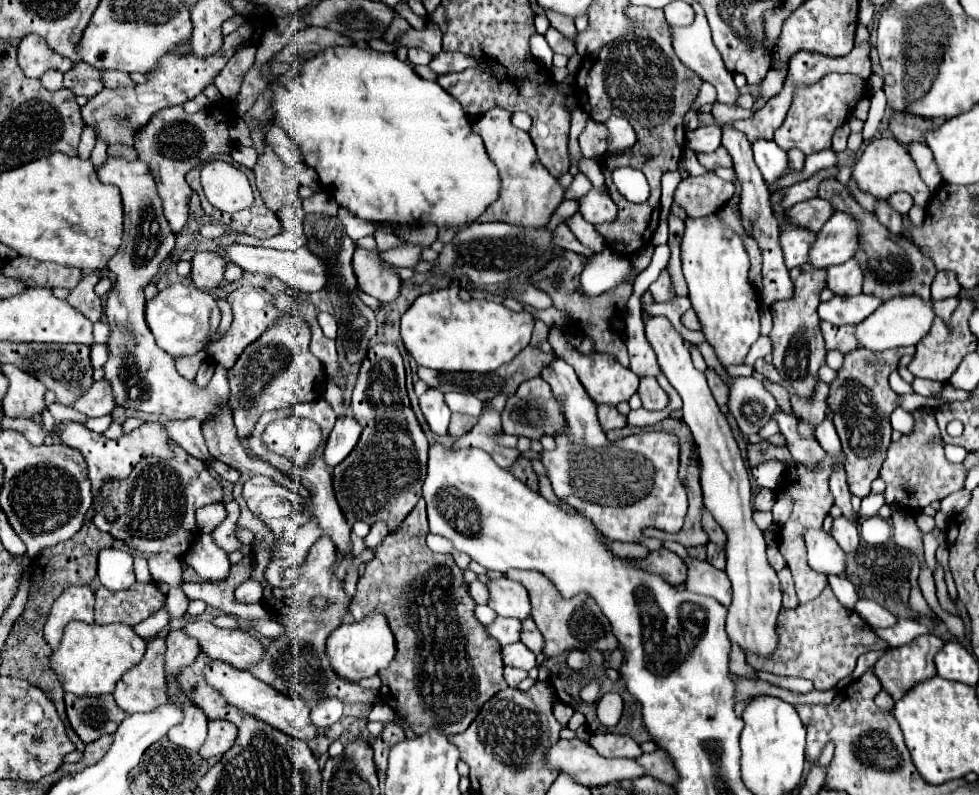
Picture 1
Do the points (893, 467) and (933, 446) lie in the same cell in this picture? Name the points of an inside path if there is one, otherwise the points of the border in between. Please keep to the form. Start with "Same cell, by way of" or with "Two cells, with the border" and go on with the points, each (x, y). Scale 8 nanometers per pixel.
Same cell, by way of (911, 448)

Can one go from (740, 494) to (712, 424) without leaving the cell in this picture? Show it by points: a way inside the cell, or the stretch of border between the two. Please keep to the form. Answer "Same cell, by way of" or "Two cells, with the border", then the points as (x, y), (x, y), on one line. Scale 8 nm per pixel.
Same cell, by way of (742, 486), (734, 475)

